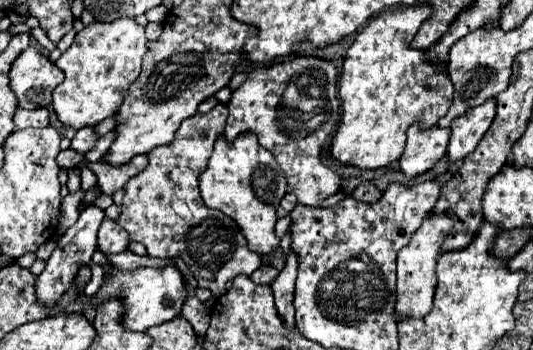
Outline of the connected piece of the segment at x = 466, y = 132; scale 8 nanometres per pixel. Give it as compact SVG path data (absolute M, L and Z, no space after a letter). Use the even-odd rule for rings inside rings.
M488 99L482 103L482 107L474 107L452 121L450 129L450 165L456 167L474 147L480 143L482 135L492 125L492 119L496 117L496 101Z

